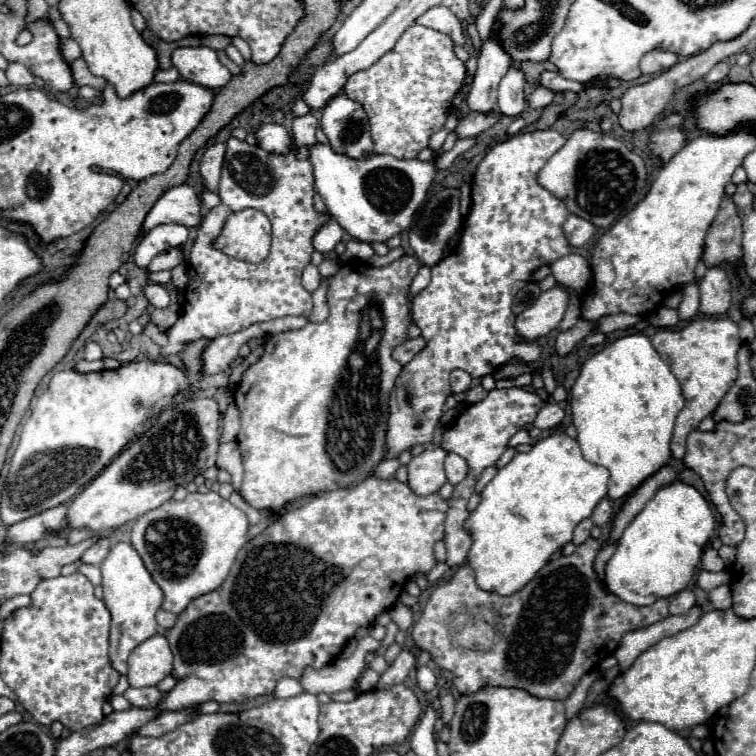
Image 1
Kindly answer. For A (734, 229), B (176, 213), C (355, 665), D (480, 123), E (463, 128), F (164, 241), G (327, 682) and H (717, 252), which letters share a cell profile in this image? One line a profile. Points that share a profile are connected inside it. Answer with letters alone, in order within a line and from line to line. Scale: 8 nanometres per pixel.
A H
B
C G
D E
F

